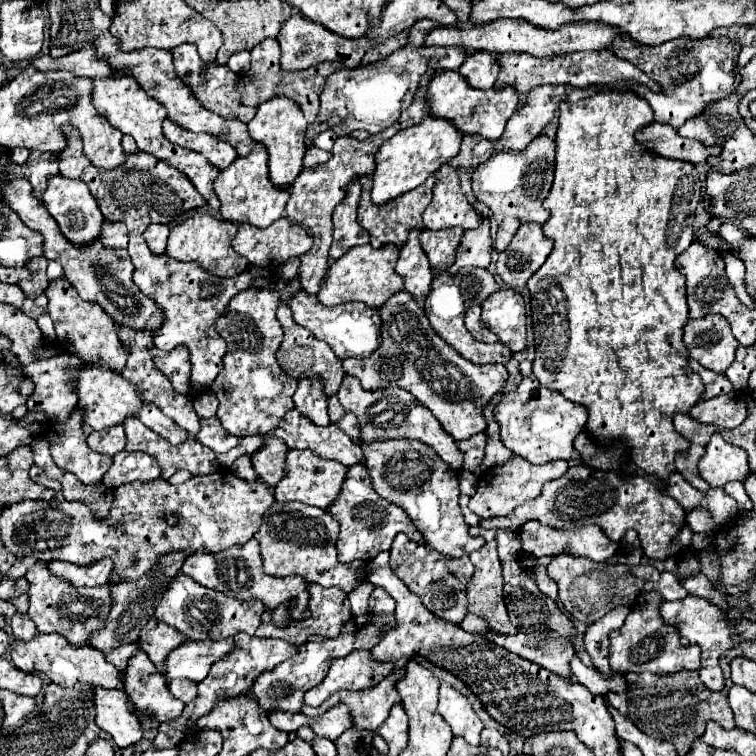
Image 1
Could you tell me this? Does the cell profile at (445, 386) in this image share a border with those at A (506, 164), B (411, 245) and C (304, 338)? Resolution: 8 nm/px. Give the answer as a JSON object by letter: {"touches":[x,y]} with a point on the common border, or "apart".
{"A":"apart","B":{"touches":[408,292]},"C":{"touches":[343,368]}}

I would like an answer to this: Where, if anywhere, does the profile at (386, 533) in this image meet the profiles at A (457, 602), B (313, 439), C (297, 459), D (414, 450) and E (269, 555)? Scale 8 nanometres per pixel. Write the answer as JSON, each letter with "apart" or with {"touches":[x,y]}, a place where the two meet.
{"A":{"touches":[407,537]},"B":{"touches":[354,463]},"C":{"touches":[339,490]},"D":{"touches":[392,503]},"E":{"touches":[338,539]}}

